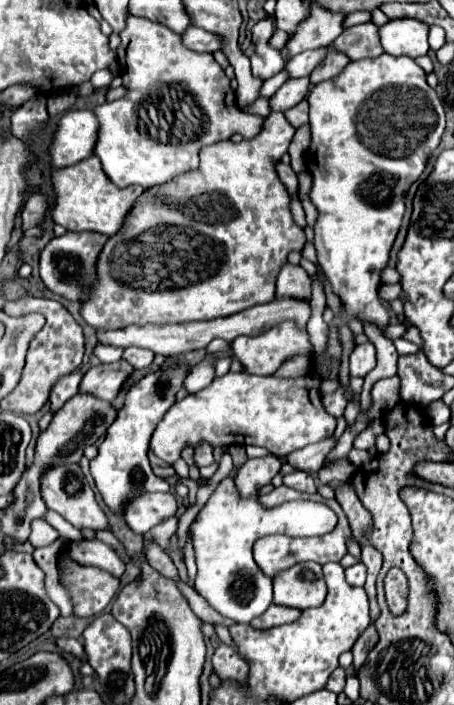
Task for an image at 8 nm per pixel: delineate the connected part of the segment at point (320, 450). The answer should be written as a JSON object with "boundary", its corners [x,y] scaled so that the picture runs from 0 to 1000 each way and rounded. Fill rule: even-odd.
{"boundary":[[[725,618],[725,621],[707,624],[707,627],[694,627],[694,630],[676,633],[676,635],[663,635],[663,638],[641,641],[641,644],[632,647],[632,650],[637,650],[632,655],[645,658],[645,661],[654,661],[659,667],[681,670],[681,672],[692,678],[694,687],[700,692],[707,685],[698,678],[698,667],[703,667],[707,658],[716,655],[720,644],[738,635],[738,630],[742,630],[742,621]]]}

